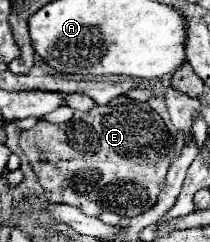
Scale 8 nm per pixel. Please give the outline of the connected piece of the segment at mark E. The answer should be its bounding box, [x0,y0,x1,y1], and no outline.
[18,98,176,218]

